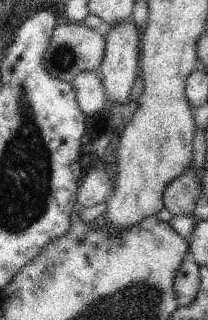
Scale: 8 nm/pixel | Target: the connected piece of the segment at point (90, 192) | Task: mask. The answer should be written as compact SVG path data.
M93 164L86 169L83 177L80 179L78 188L77 202L84 208L91 208L95 204L107 200L113 191L113 183L109 174L99 166Z

